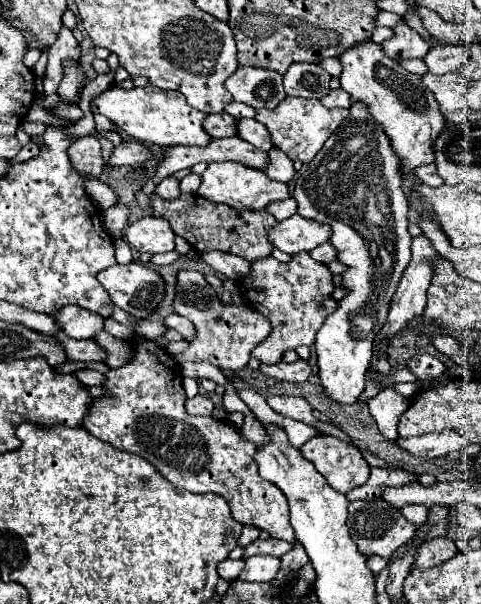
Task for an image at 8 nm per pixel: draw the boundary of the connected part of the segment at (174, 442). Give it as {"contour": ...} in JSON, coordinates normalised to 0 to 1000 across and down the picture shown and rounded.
{"contour":[[[277,558],[268,568],[277,575],[272,594],[247,611],[231,611],[218,618],[218,631],[210,637],[218,654],[189,664],[181,687],[173,690],[173,707],[202,727],[231,733],[243,743],[264,743],[272,750],[293,753],[297,760],[318,767],[331,776],[331,783],[339,783],[339,790],[347,790],[368,806],[380,806],[397,816],[459,820],[476,833],[484,859],[497,863],[501,869],[551,876],[572,892],[593,892],[601,899],[613,896],[613,882],[597,866],[597,826],[588,826],[588,816],[568,800],[555,800],[551,793],[538,790],[538,780],[526,763],[530,733],[505,730],[497,714],[489,714],[468,697],[451,697],[443,690],[393,687],[385,680],[389,654],[376,637],[380,631],[376,604],[364,601],[364,594],[322,565]]]}

